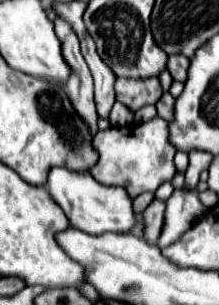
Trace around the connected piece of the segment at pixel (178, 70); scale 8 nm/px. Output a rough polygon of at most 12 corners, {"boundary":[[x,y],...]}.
{"boundary":[[169,56],[167,70],[173,80],[185,82],[189,60]]}

